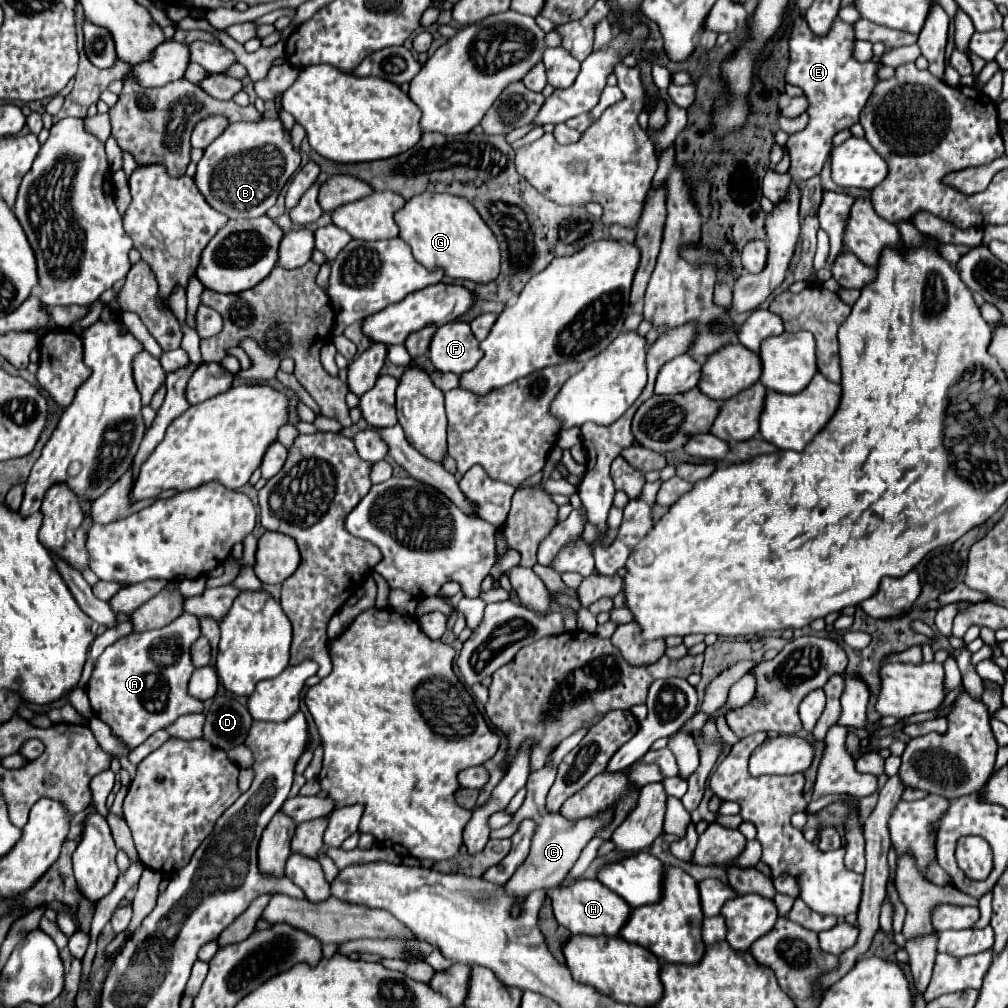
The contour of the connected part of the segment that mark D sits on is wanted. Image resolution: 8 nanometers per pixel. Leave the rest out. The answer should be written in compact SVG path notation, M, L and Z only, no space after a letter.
M219 683L217 695L213 697L209 711L205 713L203 739L217 749L229 751L245 743L251 725L253 719L247 707L235 701L231 695L225 695L225 687L223 683Z

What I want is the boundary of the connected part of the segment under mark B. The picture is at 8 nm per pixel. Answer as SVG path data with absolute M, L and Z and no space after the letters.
M261 119L257 123L231 123L205 151L197 163L195 185L205 197L205 201L229 219L255 219L271 209L291 175L299 169L301 157L291 145L291 135L279 119Z

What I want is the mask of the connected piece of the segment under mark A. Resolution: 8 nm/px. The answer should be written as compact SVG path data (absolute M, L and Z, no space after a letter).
M183 613L161 629L121 637L99 657L87 683L89 703L93 713L107 723L129 749L135 749L151 733L167 727L177 717L203 711L203 703L187 691L189 677L195 669L189 649L199 635L197 617Z

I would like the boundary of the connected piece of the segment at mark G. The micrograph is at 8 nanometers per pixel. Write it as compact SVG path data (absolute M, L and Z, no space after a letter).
M419 193L411 197L397 213L399 237L411 247L417 263L427 269L441 267L445 275L455 279L473 279L477 283L489 283L499 271L499 245L493 231L485 225L477 209L463 199L449 193Z

